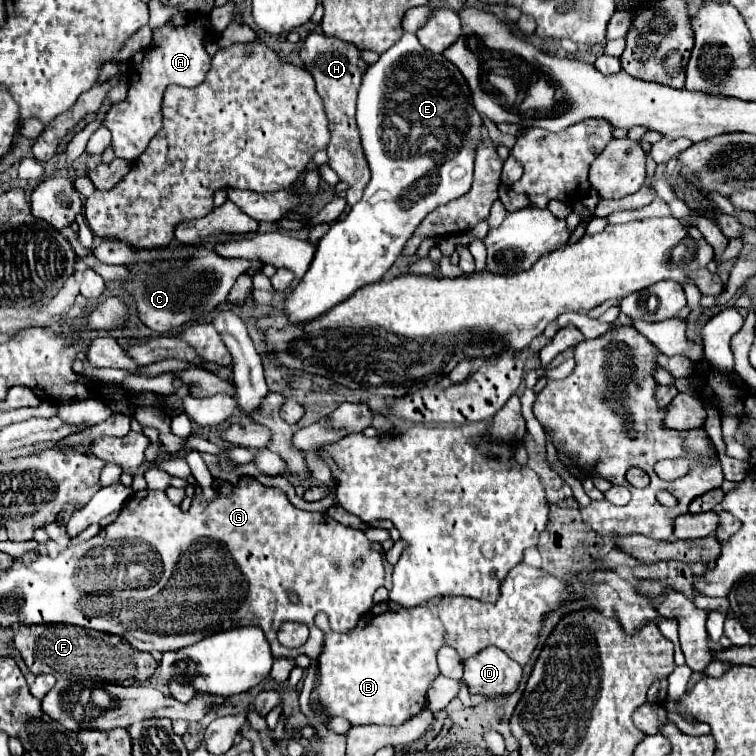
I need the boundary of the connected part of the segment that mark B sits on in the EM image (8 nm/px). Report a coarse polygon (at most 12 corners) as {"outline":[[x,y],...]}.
{"outline":[[375,604],[325,633],[319,710],[399,726],[427,706],[443,624]]}

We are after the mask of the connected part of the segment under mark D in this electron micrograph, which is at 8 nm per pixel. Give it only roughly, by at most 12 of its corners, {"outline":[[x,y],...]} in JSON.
{"outline":[[503,650],[469,658],[463,680],[471,694],[511,694],[521,666]]}

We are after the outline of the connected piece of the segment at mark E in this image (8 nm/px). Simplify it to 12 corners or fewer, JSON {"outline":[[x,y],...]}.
{"outline":[[411,32],[365,72],[361,202],[285,300],[317,318],[379,282],[467,194],[471,90]]}

